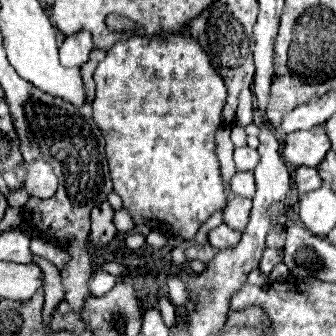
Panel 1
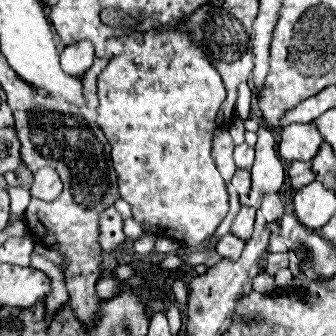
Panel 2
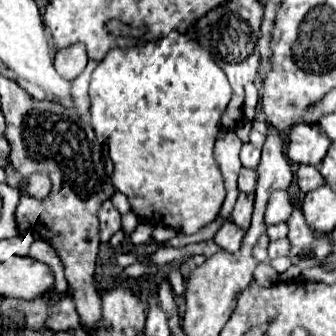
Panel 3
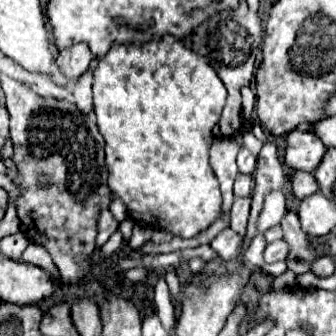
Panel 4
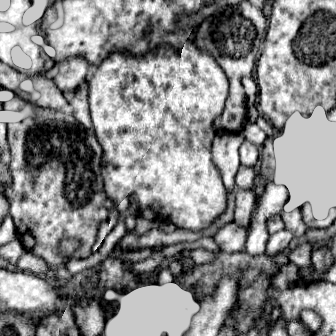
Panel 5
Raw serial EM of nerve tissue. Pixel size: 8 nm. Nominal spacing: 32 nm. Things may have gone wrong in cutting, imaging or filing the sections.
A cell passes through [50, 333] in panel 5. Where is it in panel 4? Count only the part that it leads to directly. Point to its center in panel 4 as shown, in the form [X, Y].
[58, 323]

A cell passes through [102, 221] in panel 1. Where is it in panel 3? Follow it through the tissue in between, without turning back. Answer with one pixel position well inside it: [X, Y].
[110, 218]

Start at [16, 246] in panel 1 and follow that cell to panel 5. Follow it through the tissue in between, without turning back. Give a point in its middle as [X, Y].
[13, 252]

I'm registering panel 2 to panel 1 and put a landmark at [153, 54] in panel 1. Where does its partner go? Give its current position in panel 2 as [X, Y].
[148, 49]

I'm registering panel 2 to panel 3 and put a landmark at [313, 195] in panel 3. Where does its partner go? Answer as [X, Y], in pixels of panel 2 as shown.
[303, 193]

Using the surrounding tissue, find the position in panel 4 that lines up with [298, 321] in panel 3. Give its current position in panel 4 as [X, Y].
[294, 326]

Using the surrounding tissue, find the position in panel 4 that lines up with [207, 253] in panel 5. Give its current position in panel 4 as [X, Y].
[204, 261]

